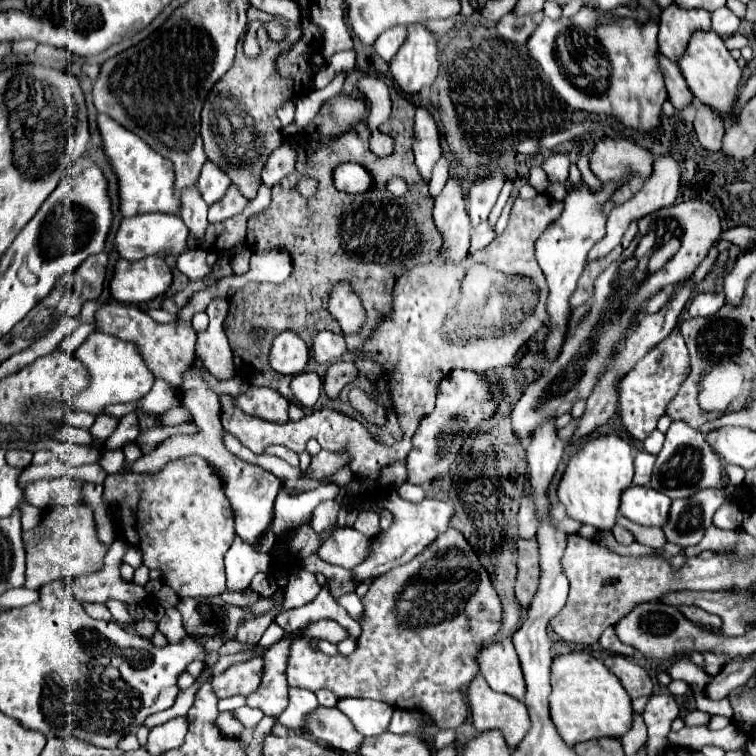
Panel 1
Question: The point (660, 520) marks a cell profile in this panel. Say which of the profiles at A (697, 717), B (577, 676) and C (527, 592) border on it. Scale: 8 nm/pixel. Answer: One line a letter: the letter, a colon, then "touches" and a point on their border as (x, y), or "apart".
A: apart
B: apart
C: apart

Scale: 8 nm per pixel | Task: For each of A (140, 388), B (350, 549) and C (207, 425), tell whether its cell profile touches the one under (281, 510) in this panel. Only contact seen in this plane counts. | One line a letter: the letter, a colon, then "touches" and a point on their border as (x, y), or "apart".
A: apart
B: apart
C: touches (274, 504)

